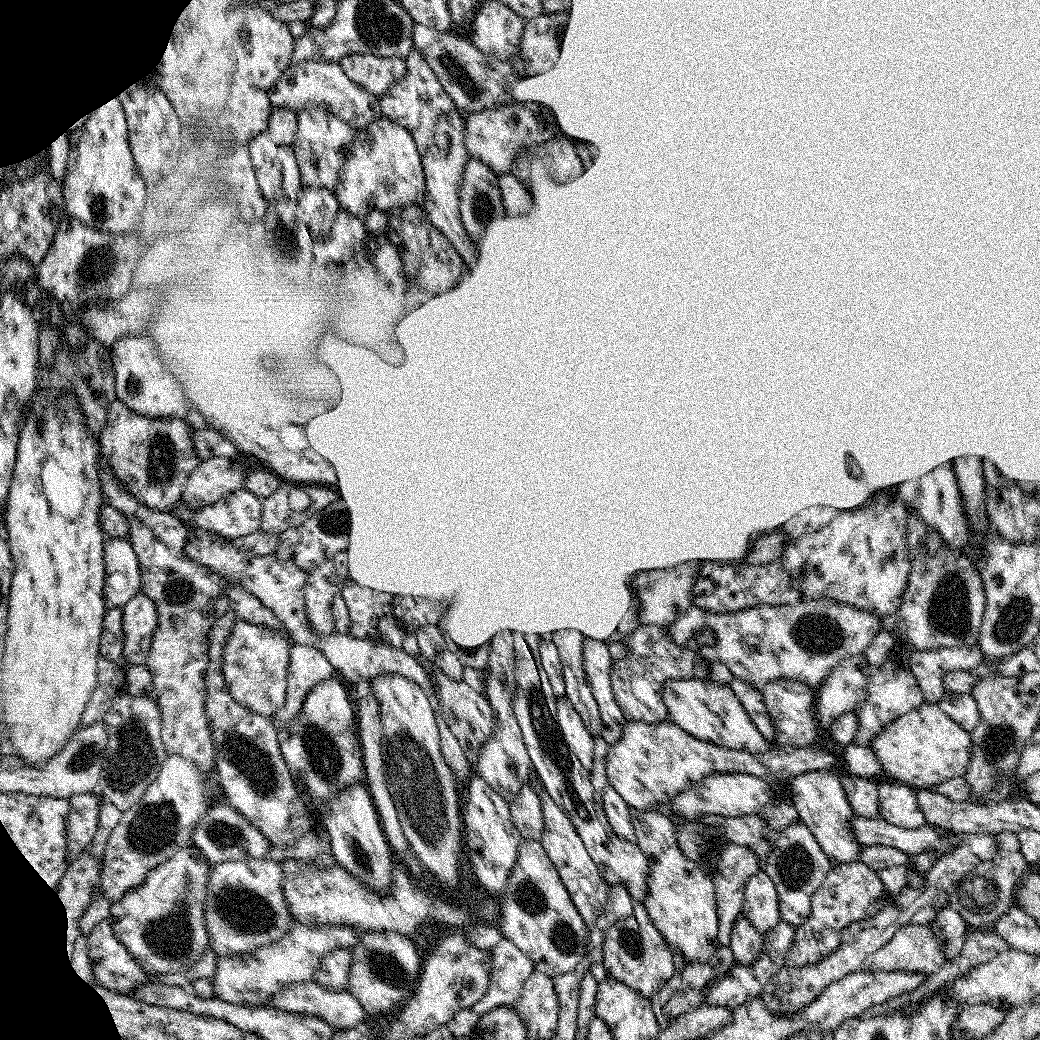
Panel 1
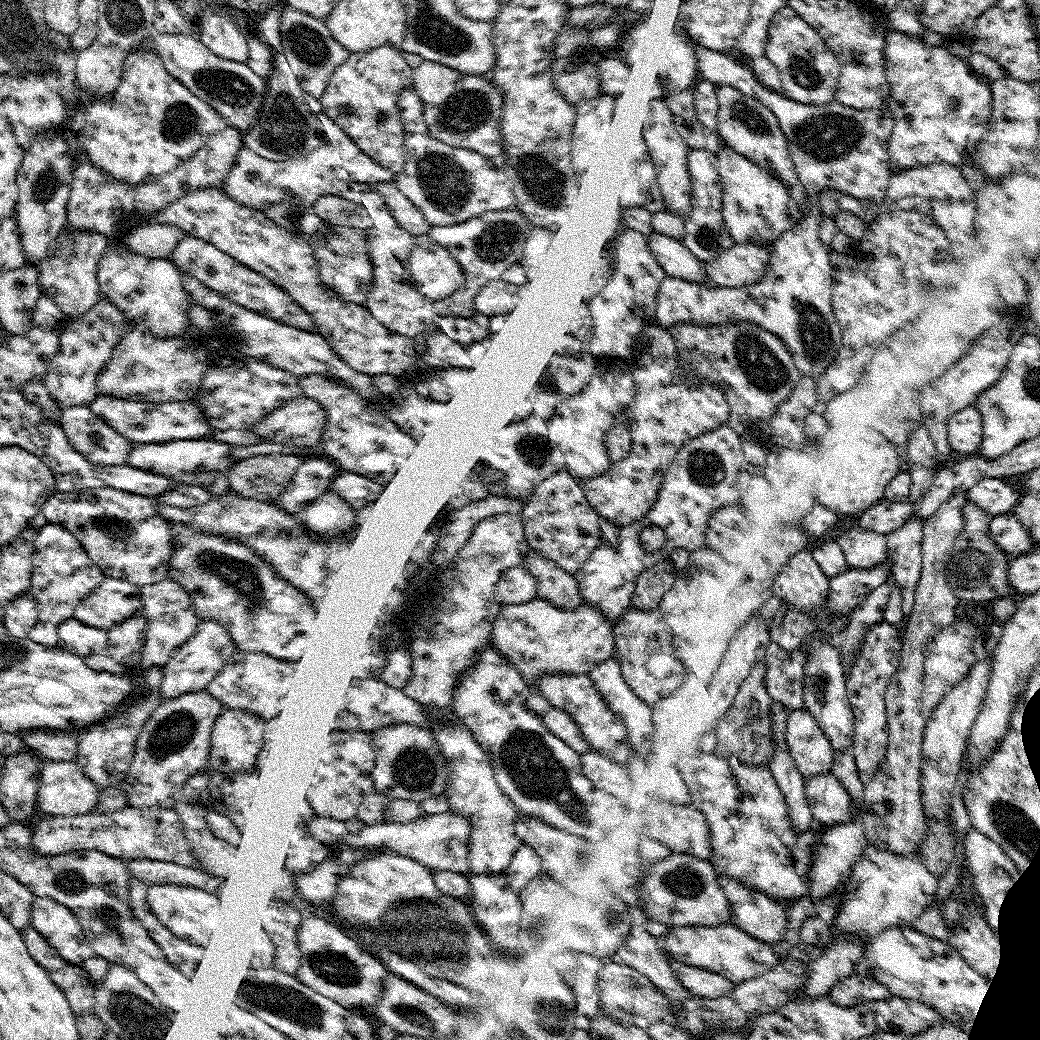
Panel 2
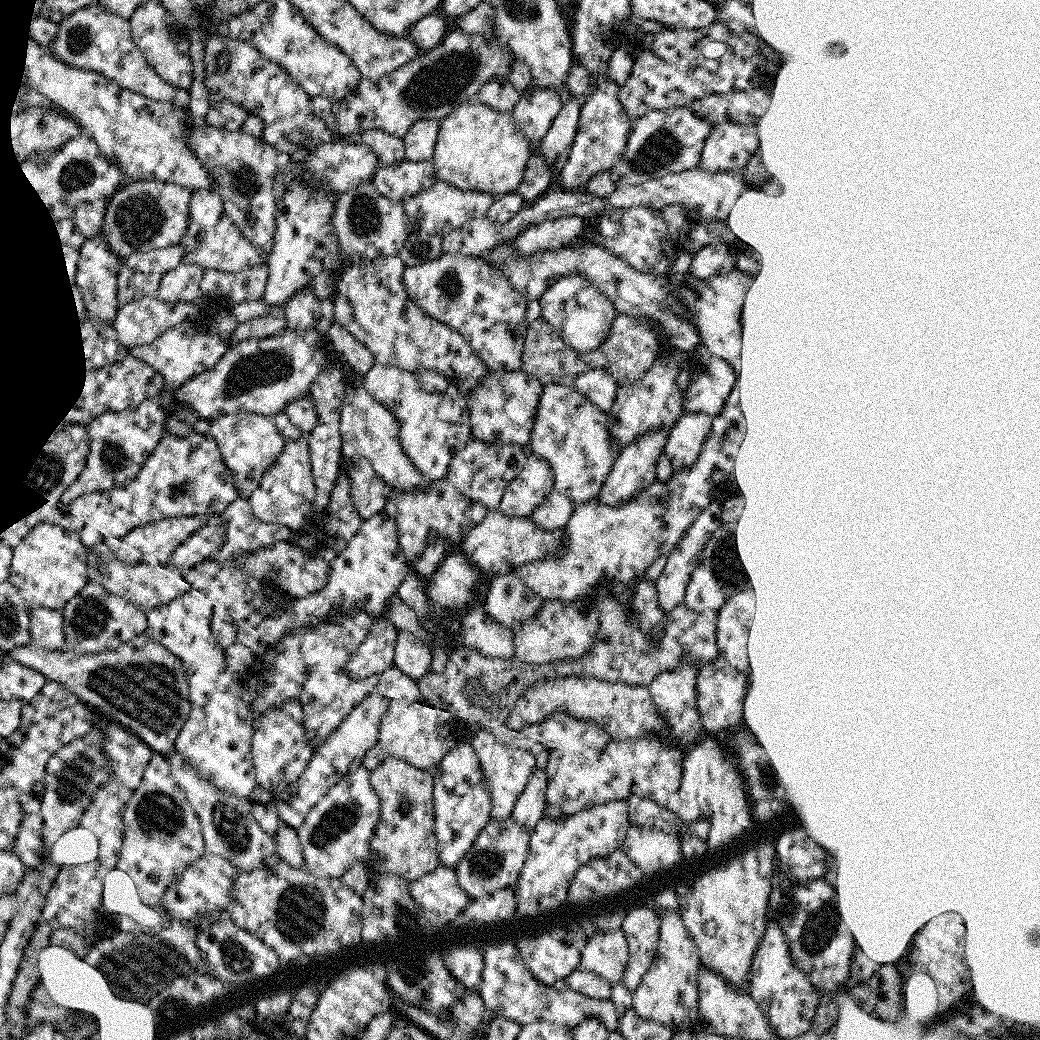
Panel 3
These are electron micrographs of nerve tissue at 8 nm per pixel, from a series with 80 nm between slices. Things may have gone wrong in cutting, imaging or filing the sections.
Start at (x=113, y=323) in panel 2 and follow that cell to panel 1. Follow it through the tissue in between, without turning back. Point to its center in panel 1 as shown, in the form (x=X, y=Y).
(x=493, y=136)

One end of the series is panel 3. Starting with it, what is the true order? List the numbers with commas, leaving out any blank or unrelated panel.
3, 1, 2

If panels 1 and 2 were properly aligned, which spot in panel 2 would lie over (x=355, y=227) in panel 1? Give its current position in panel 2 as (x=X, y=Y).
(x=20, y=540)

